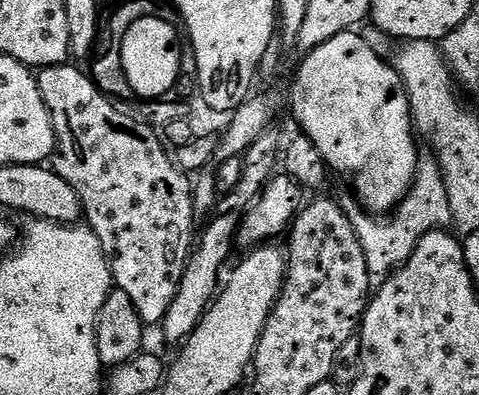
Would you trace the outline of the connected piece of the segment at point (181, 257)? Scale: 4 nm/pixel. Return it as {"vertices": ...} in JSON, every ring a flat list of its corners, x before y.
{"vertices":[[70,62,60,64,59,66,51,66,50,68,42,68,36,73,39,94,43,94,43,102,51,114,53,125,55,126,55,134,57,135,57,150,52,157,51,167,53,171,59,174,59,178,63,178,63,182,67,182,67,186,71,186,71,190,75,190,75,194,79,194,84,223,95,234,95,238,99,238,99,242,103,246,105,257,109,259,109,265,113,271,114,285,131,298,131,302,134,303,135,310,138,312,139,318,145,326,151,326,151,324,160,325,164,321,167,310,179,290,179,282,183,278,183,270,185,269,185,263,189,260,189,254,195,248,195,228,193,232,193,220,195,220,193,207,194,185,191,183,190,178,188,180,173,165,173,160,169,157,170,149,163,143,162,137,158,133,157,137,143,121,136,120,131,113,124,112,121,109,124,107,118,101,103,95,97,89,97,80,88,71,85,73,81,68,84,67]]}

